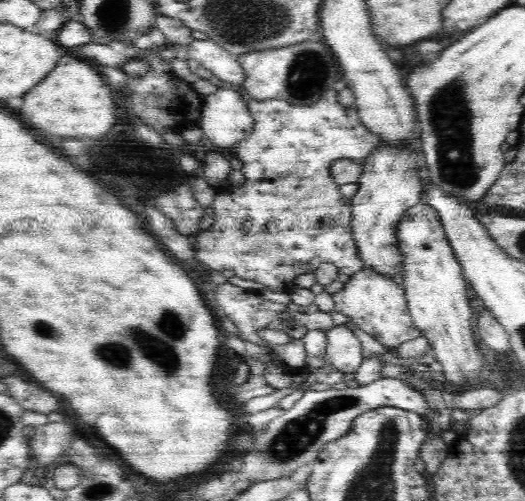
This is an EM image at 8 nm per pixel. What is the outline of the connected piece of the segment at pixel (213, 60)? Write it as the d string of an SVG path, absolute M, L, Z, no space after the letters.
M211 38L193 40L187 47L189 58L211 71L227 86L240 86L245 81L245 70L241 68L238 57L217 45Z

